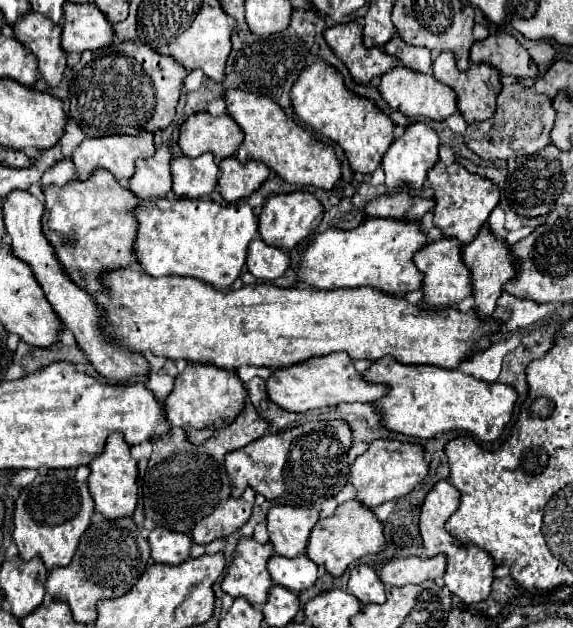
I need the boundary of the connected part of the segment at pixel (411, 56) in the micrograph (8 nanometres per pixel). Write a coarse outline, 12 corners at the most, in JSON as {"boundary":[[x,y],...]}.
{"boundary":[[394,36],[384,50],[406,68],[432,74],[432,52]]}

